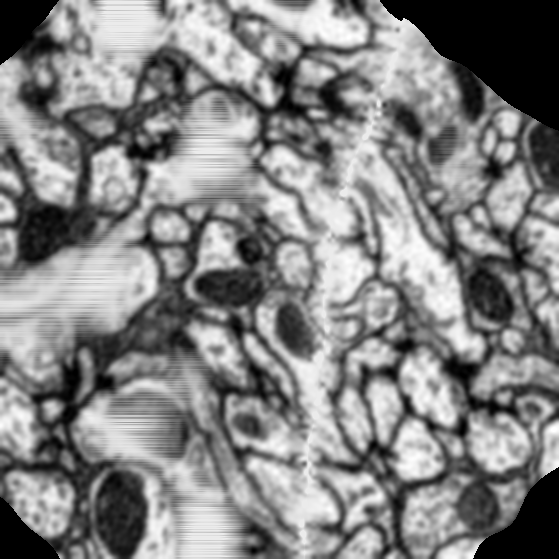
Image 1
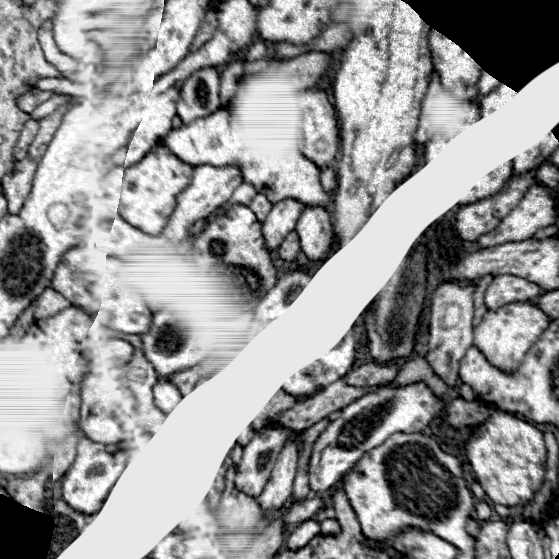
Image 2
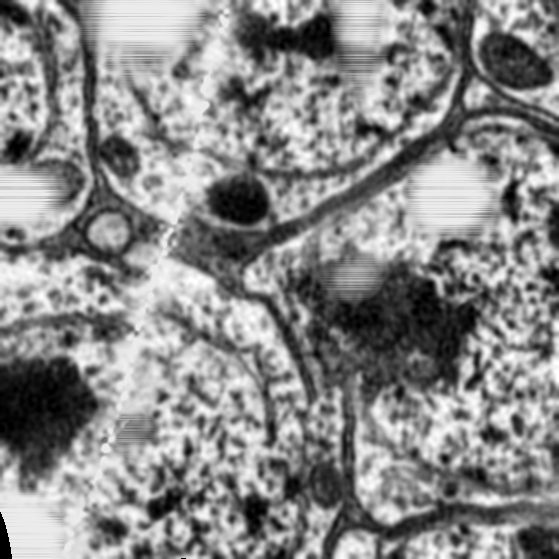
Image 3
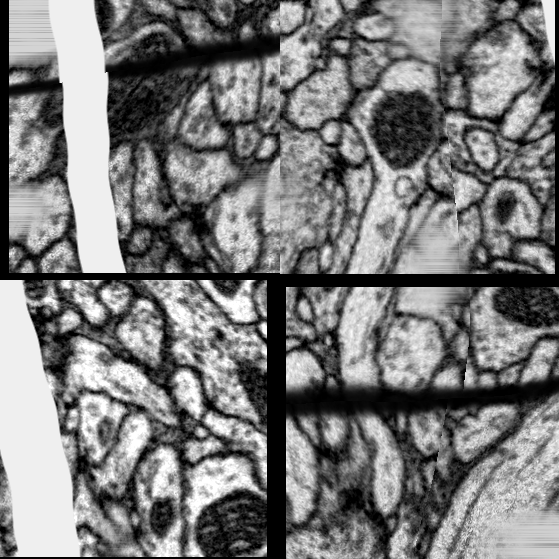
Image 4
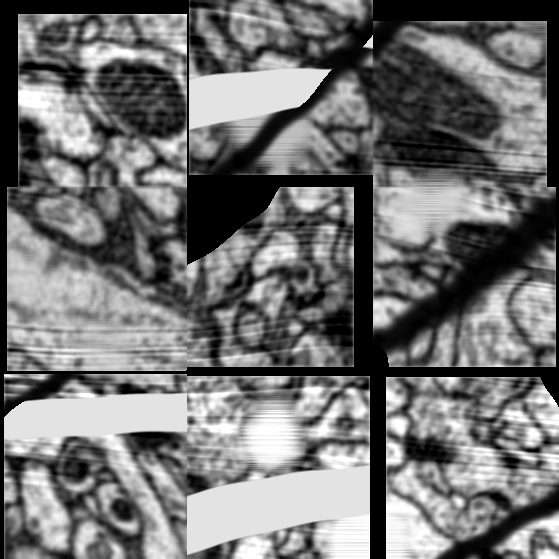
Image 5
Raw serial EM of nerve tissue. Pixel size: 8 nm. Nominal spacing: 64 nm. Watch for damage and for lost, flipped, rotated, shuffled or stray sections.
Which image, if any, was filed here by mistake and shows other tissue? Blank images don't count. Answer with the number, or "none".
3

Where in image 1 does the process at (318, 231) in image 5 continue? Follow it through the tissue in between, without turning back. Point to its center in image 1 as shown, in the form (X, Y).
(453, 444)

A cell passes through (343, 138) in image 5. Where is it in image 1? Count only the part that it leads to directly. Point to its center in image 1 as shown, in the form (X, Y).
(197, 213)

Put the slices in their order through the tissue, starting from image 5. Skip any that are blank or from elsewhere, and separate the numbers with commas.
5, 4, 2, 1

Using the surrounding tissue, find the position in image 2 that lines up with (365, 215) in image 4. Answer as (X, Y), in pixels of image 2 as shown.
(43, 163)

